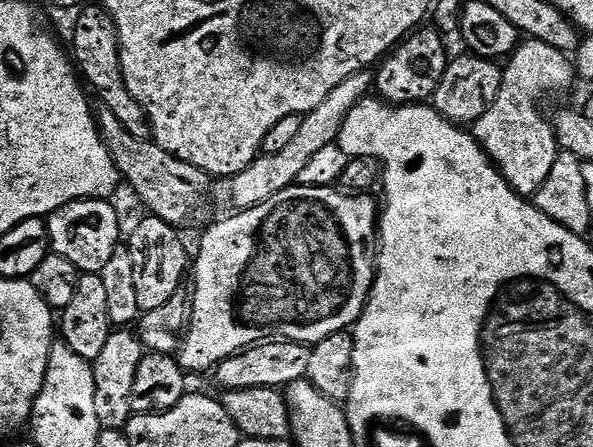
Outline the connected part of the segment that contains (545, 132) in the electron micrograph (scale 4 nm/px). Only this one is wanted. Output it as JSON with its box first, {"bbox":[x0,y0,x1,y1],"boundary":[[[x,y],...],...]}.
{"bbox":[471,39,575,197],"boundary":[[[522,39],[504,65],[499,98],[491,102],[491,110],[487,110],[483,118],[479,118],[471,125],[473,137],[480,142],[483,151],[489,155],[489,161],[501,172],[501,177],[523,197],[536,197],[539,186],[547,182],[547,174],[551,174],[551,166],[555,166],[555,158],[559,151],[554,125],[550,117],[548,120],[540,112],[541,103],[548,96],[561,96],[564,92],[571,91],[573,80],[575,81],[575,64],[566,53],[555,50],[555,46],[547,46],[547,42]]]}

